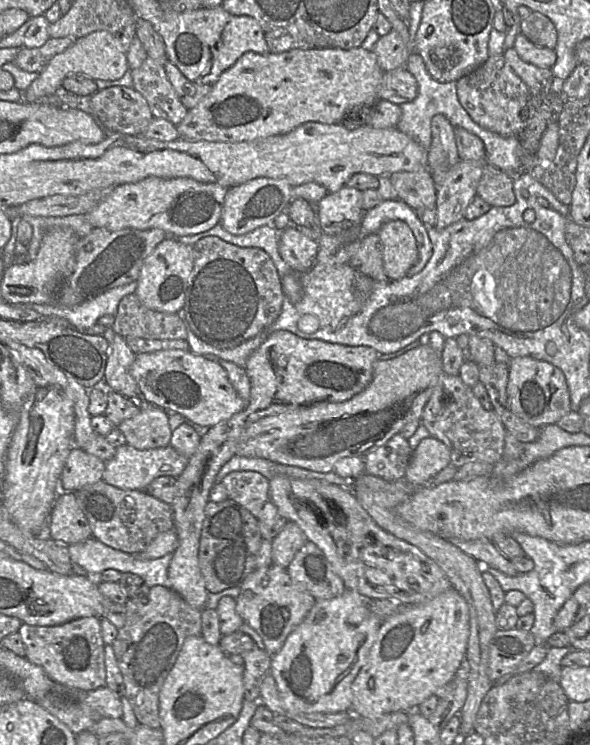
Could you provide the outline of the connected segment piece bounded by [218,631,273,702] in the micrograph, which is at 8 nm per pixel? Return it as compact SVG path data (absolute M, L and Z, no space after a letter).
M238 631L223 636L218 645L233 663L244 666L244 700L258 702L260 685L270 672L273 656L259 648L248 635Z

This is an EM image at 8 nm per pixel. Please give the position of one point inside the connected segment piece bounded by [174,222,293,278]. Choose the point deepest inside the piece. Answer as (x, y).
(266, 237)

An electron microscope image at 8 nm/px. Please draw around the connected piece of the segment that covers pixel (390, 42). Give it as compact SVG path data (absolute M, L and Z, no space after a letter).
M392 29L388 34L379 37L371 52L376 56L381 70L389 72L405 66L412 47Z

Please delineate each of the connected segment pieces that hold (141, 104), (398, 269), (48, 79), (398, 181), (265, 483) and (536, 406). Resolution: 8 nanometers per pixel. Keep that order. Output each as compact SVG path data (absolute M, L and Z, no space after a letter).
M133 87L100 89L89 97L89 106L108 133L142 135L153 119L147 100Z
M401 220L385 223L377 233L382 245L383 268L391 281L406 277L408 270L418 261L418 248L412 230Z
M95 31L80 37L63 52L56 54L23 92L23 101L35 102L44 96L52 96L62 87L63 80L71 74L84 74L93 80L118 80L129 70L126 52L116 44L113 34Z
M428 169L417 172L396 172L389 180L397 192L398 200L411 209L434 209L437 189Z
M248 471L231 472L223 478L220 484L227 490L230 500L247 509L257 519L264 505L270 501L270 481L259 473Z
M529 356L510 358L507 398L511 411L537 428L555 424L571 411L568 385L562 370L549 362Z

